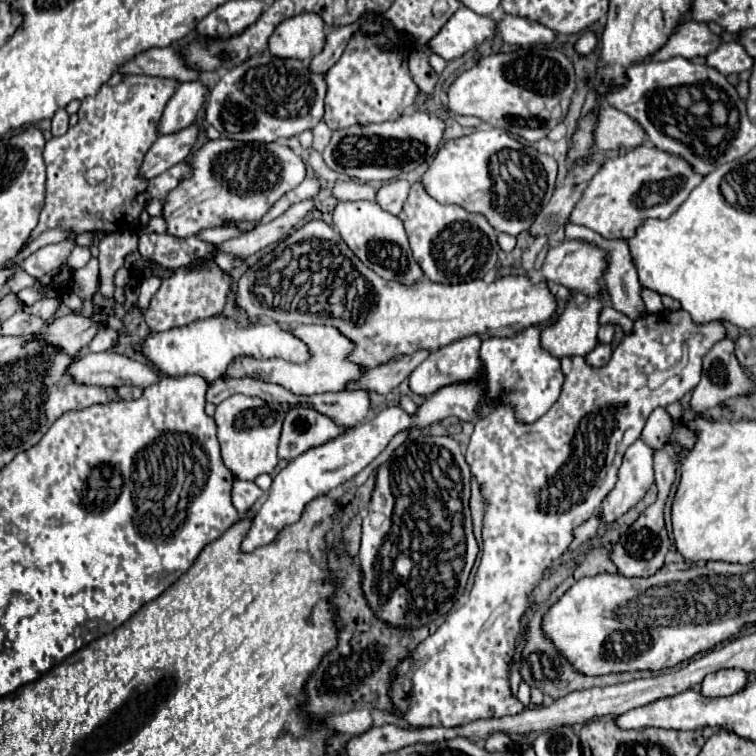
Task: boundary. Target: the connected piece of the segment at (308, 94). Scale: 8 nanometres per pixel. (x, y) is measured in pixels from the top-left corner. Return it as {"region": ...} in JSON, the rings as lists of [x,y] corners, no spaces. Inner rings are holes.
{"region":[[[270,53],[254,55],[230,69],[208,95],[206,123],[222,137],[236,141],[276,141],[314,129],[324,117],[326,75],[312,73],[306,61],[278,59]]]}

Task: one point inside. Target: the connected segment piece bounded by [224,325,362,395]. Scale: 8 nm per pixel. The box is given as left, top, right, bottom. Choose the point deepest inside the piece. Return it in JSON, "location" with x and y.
{"location":[327,369]}

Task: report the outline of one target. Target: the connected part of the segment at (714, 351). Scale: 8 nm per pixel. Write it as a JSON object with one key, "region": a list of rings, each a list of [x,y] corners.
{"region":[[[724,337],[706,353],[702,381],[694,389],[690,405],[702,413],[730,397],[748,395],[752,391],[754,383],[734,355],[734,341]]]}

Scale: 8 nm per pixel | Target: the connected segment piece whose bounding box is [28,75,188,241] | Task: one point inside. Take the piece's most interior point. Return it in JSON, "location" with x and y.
{"location":[93,185]}

